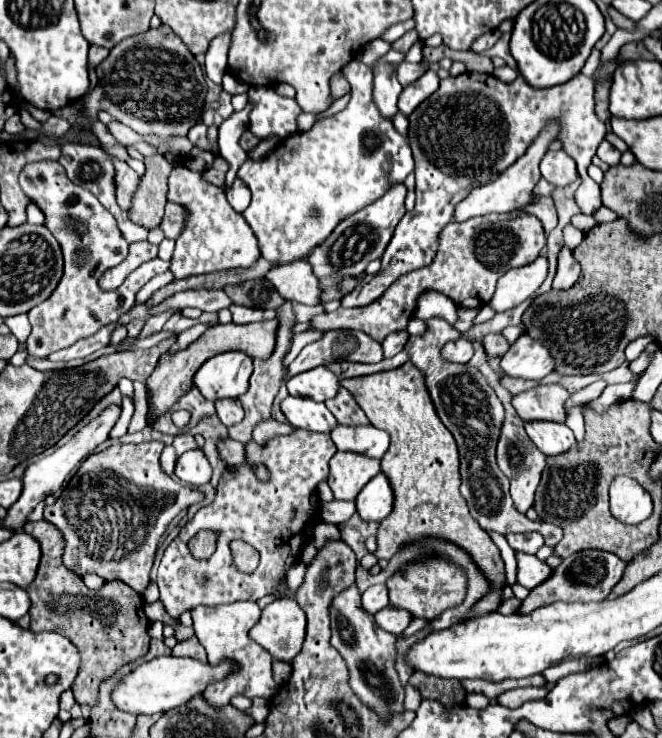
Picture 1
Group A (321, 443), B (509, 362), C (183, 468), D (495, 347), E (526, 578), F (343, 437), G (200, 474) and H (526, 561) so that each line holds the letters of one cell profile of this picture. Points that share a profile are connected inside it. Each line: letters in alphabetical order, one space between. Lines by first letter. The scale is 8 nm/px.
A
B
C G
D
E H
F

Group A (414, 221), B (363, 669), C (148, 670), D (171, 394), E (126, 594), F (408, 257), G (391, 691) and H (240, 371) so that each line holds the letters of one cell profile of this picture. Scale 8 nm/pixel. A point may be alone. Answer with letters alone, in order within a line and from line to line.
A F
B G
C
D
E
H

